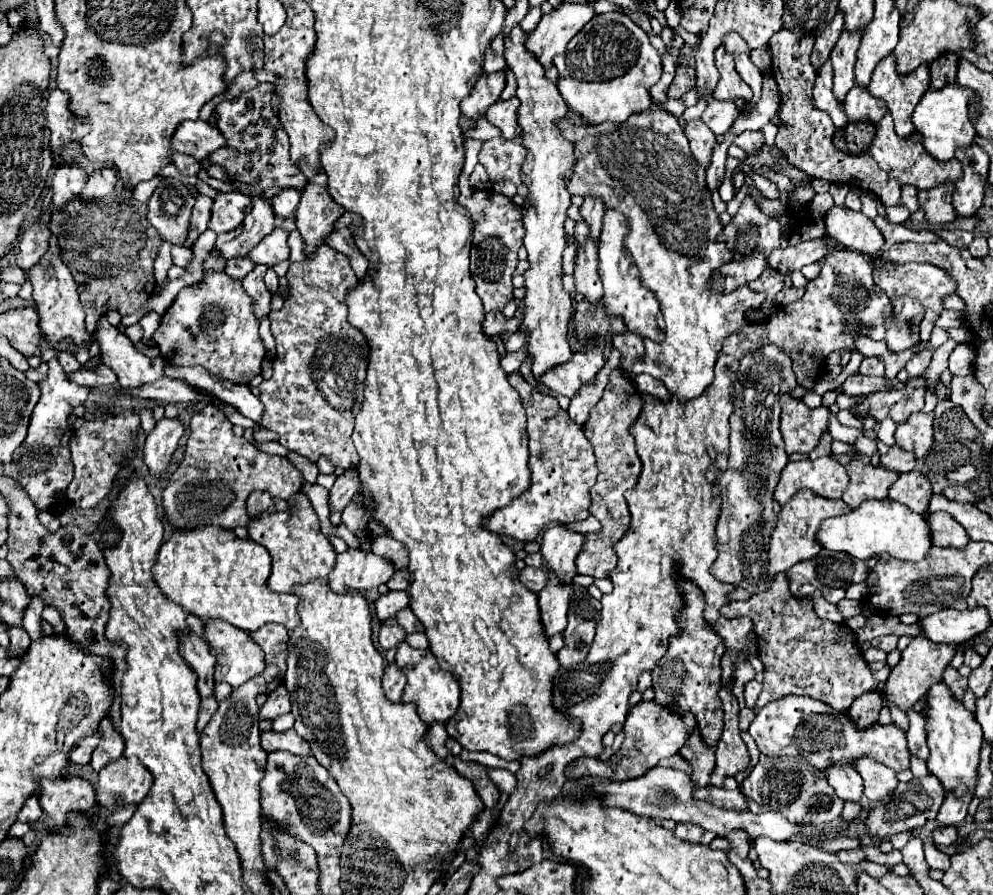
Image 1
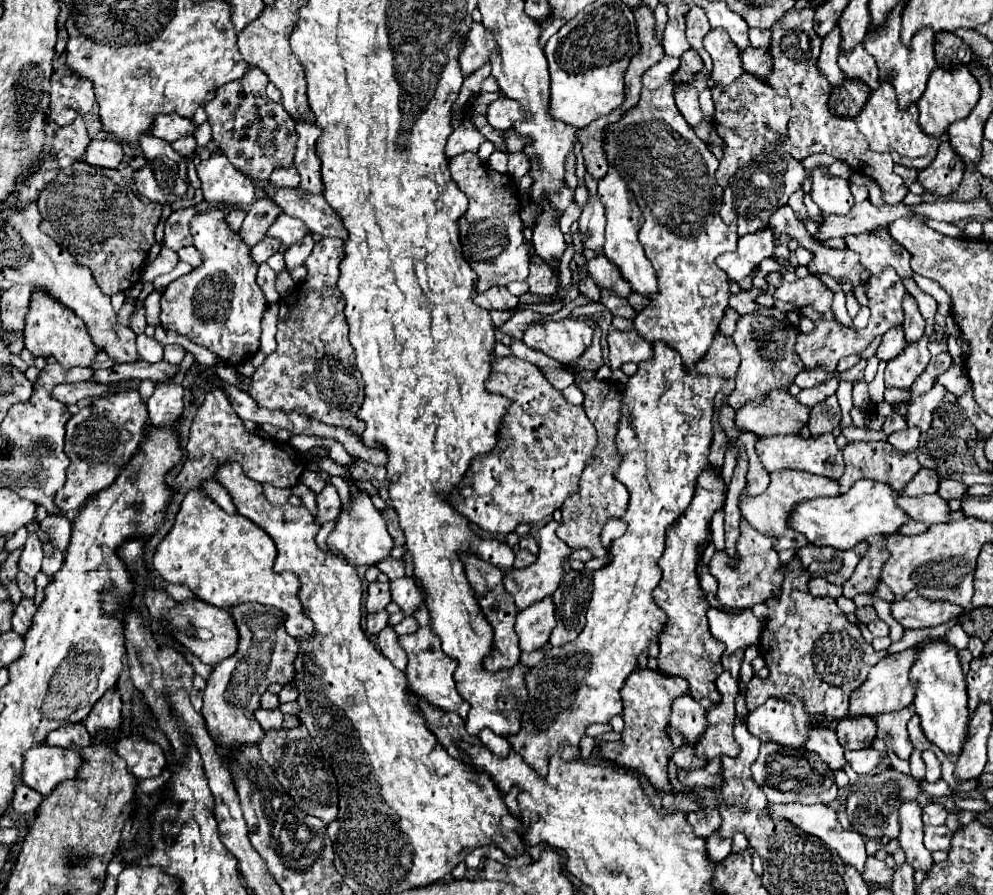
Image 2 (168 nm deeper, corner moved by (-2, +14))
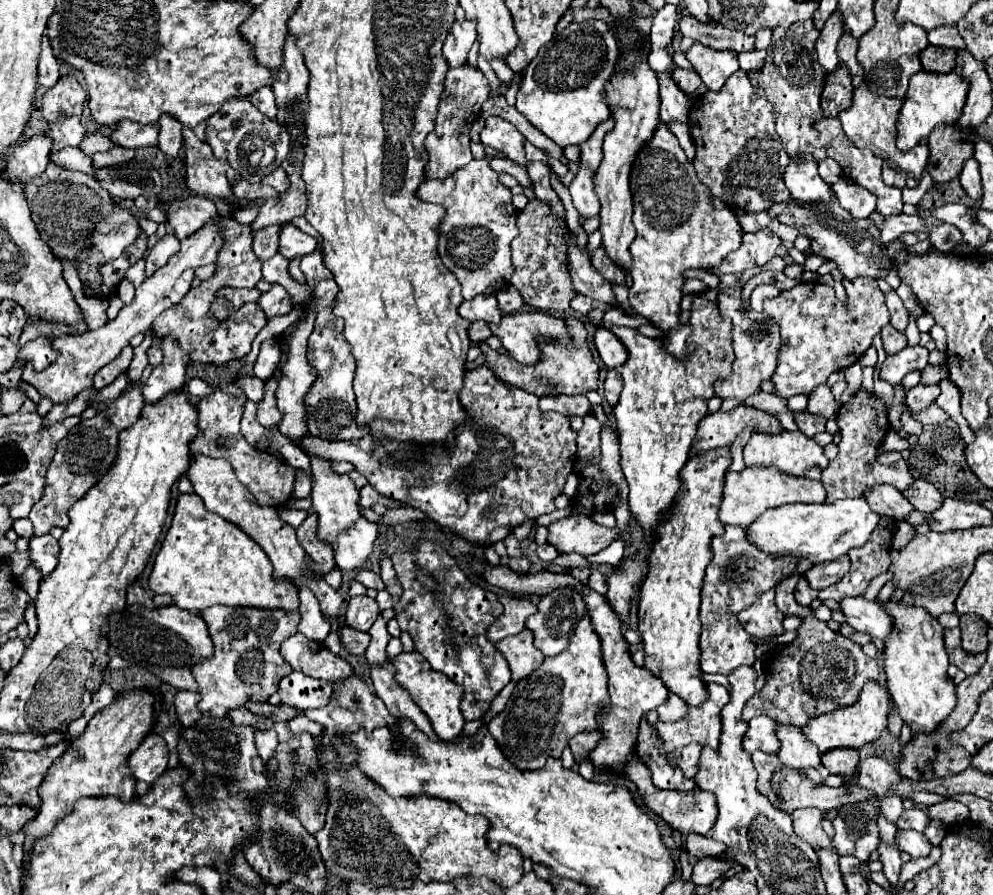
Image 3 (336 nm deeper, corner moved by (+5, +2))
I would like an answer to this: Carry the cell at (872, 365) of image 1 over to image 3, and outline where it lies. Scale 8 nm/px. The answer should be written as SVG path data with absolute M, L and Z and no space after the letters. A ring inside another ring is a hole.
M886 325L882 331L880 331L880 335L882 335L882 345L884 345L884 351L890 355L894 355L894 353L898 353L898 351L902 351L904 347L906 347L906 335L902 335L902 333L898 333L896 329L892 329L892 325Z

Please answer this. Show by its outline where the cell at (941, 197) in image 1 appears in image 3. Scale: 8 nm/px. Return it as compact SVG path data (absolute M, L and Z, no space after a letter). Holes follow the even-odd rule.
M956 127L932 131L932 137L928 137L930 159L926 171L934 187L950 183L960 175L964 161L974 155L974 141L974 133L958 131Z

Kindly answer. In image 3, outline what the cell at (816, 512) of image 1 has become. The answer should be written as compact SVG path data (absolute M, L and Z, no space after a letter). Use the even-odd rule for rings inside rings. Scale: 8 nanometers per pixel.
M746 467L740 473L726 473L726 485L724 485L724 499L720 505L720 521L730 525L740 525L746 529L752 525L754 519L758 519L768 509L788 505L788 503L824 503L826 501L826 489L820 481L808 481L804 477L788 477L786 473L780 473L778 469L756 469Z

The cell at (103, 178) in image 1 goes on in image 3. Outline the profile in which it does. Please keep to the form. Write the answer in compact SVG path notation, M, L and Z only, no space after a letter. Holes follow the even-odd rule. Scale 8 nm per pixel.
M114 147L114 149L104 151L104 153L94 153L92 155L92 161L94 161L94 167L96 169L102 169L102 167L112 167L112 165L128 163L132 157L134 157L134 149Z

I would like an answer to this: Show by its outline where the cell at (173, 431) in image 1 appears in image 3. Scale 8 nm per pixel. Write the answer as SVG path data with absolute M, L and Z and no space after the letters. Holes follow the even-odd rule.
M162 337L162 351L164 361L152 371L152 375L142 383L142 395L144 403L154 405L168 393L176 393L186 383L186 365L188 357L184 357L184 351L178 349L176 341L172 337Z

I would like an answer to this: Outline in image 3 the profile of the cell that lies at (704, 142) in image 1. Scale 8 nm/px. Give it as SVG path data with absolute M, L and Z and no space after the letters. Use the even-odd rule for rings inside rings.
M670 73L660 75L658 81L660 81L660 119L664 123L670 121L688 123L688 113L690 113L688 97L670 79Z

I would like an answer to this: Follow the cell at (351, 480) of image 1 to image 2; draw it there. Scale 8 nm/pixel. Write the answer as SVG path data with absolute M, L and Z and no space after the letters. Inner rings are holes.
M327 485L323 489L323 493L317 495L317 515L315 515L315 523L317 525L325 525L329 521L333 521L339 515L339 495L337 489L333 485Z

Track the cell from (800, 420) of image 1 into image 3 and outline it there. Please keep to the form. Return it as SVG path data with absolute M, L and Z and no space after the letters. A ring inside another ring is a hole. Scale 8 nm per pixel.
M738 405L728 413L718 411L714 415L706 415L704 421L700 421L692 453L728 447L744 429L752 429L754 433L764 435L776 435L784 431L778 417L748 405Z

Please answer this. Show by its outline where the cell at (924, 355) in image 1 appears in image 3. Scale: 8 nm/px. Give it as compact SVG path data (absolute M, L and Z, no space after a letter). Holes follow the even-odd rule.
M894 291L886 293L886 305L888 305L888 309L890 309L890 325L892 325L896 331L904 333L906 327L908 327L910 315L908 315L906 307L902 305L900 297L898 297Z

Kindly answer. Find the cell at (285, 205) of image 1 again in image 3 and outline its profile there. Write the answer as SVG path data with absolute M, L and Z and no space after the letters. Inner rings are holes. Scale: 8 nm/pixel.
M278 167L274 173L270 173L268 177L264 177L262 183L274 187L278 193L284 193L284 189L290 187L290 179L288 179L288 173L284 171L284 167Z

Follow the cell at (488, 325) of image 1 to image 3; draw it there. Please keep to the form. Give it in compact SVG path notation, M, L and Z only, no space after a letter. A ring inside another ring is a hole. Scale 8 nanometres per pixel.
M480 295L480 297L474 297L472 301L464 301L458 313L470 323L484 319L490 325L498 325L502 319L502 311L494 295Z

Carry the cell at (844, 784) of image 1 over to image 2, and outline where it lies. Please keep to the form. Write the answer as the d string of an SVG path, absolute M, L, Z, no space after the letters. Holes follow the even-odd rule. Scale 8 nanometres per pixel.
M833 727L811 729L811 733L807 733L807 741L803 743L803 747L807 751L817 753L831 769L841 769L843 765L847 765L847 761L843 757L843 747L839 745L839 741L835 737Z

